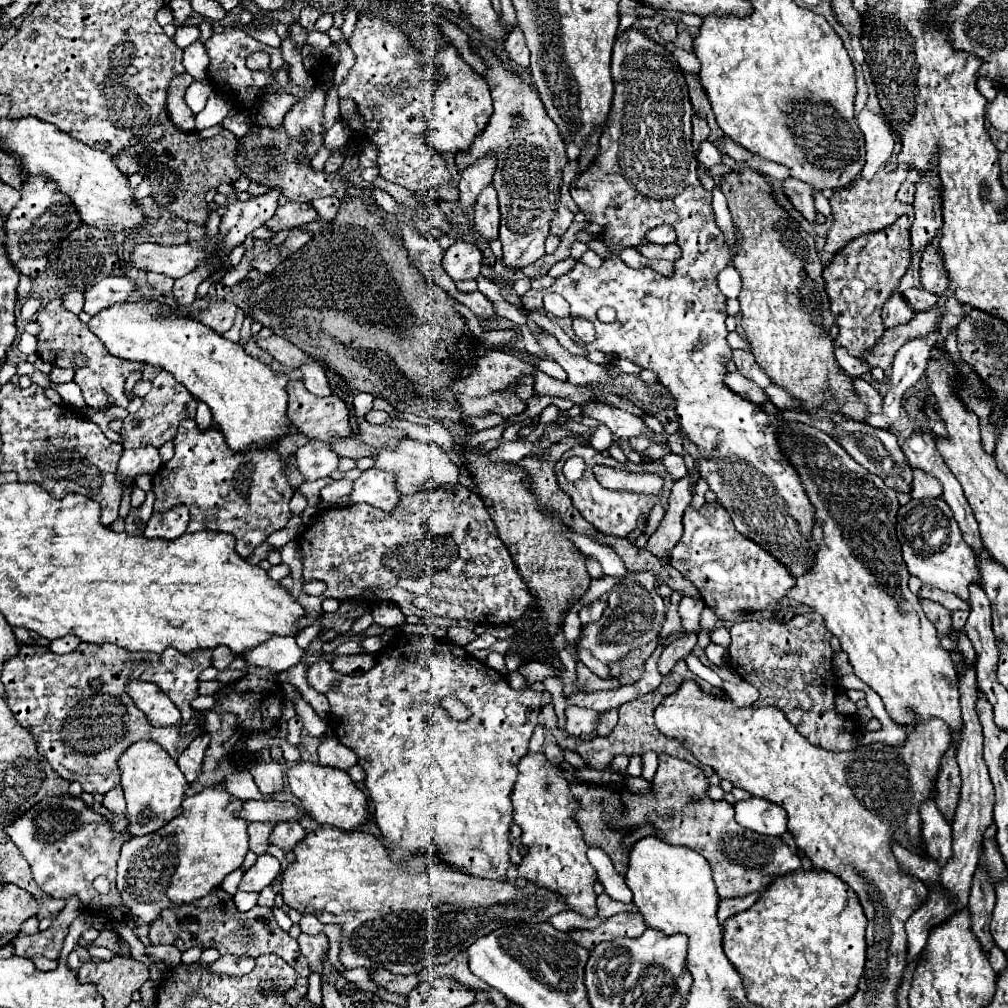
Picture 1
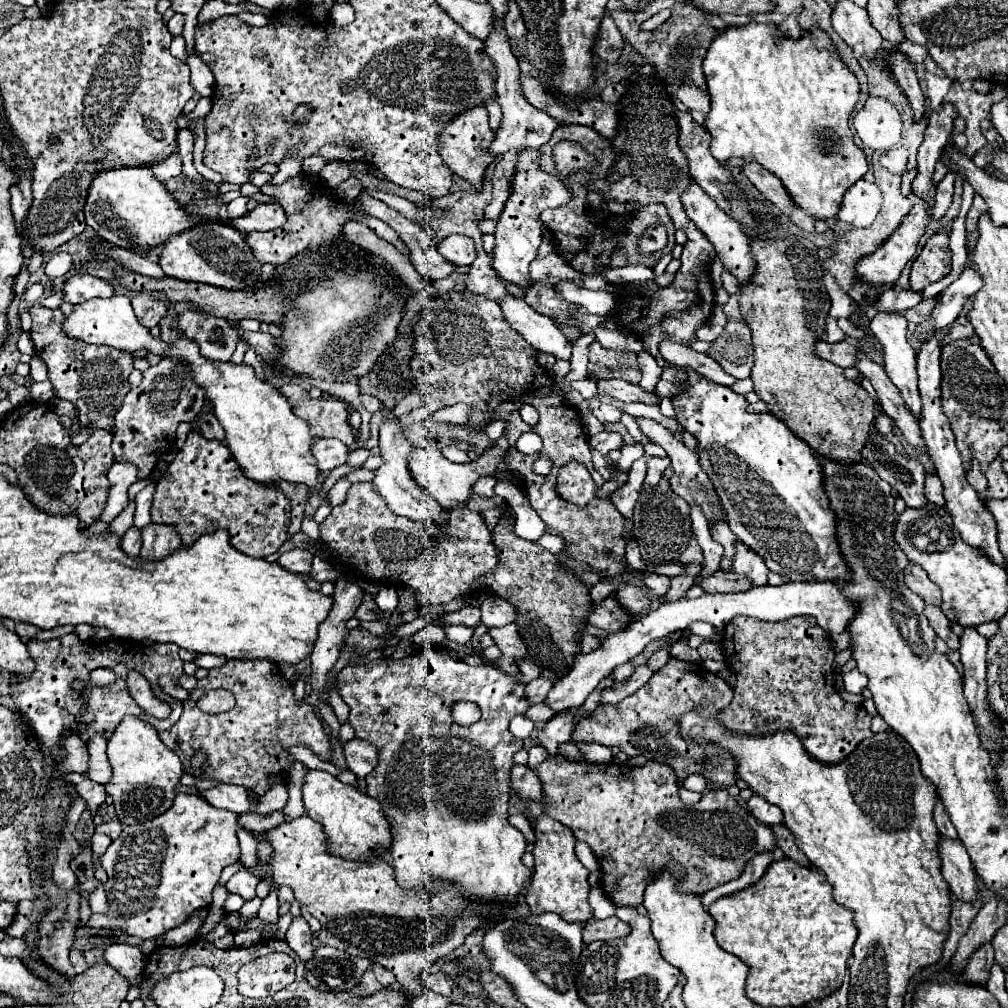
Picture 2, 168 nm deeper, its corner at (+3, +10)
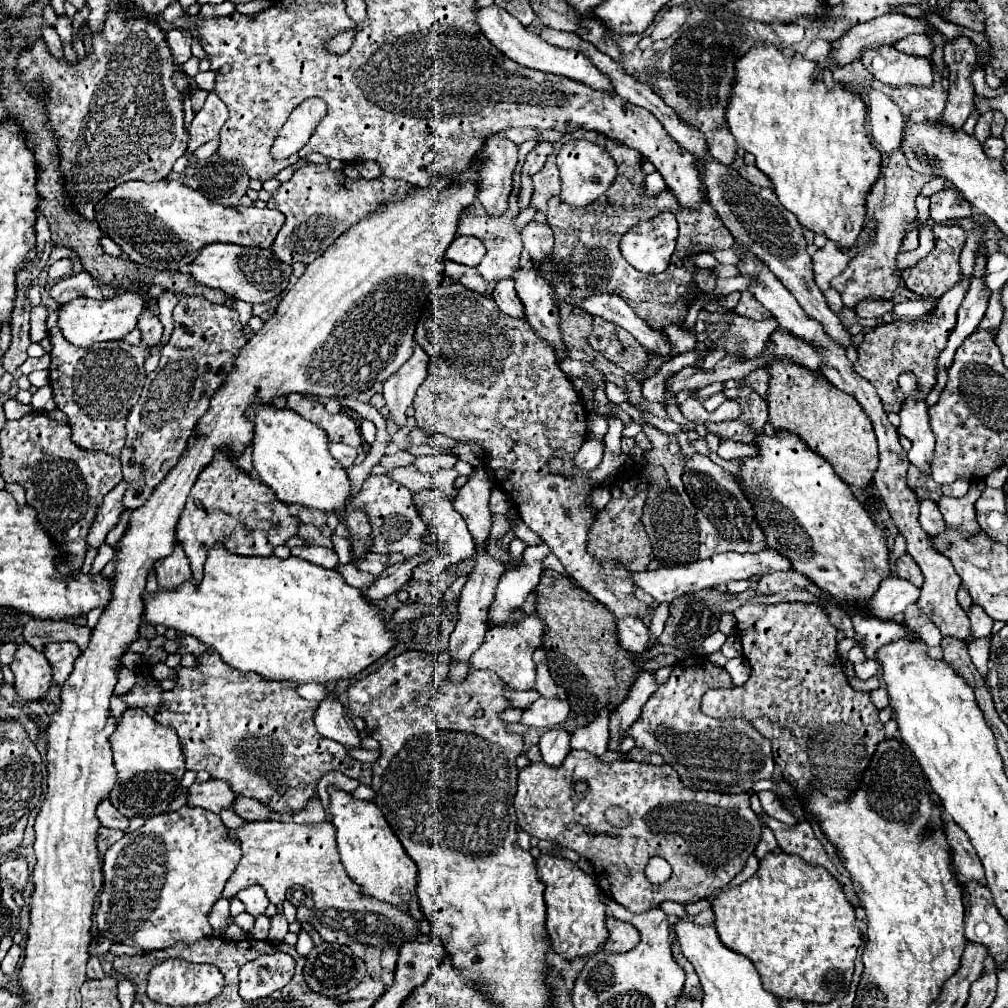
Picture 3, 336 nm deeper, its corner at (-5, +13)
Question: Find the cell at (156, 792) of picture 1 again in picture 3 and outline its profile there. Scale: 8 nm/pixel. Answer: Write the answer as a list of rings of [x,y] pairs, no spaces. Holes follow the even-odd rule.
[[[128,708],[110,736],[118,780],[110,792],[112,804],[126,818],[152,818],[164,814],[168,806],[184,792],[180,780],[186,772],[186,760],[172,728],[158,724],[140,708]]]

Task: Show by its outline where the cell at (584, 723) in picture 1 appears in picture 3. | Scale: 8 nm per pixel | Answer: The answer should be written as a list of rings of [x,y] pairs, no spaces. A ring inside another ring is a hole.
[[[550,728],[540,738],[542,760],[550,766],[560,766],[570,752],[570,732],[566,728]]]

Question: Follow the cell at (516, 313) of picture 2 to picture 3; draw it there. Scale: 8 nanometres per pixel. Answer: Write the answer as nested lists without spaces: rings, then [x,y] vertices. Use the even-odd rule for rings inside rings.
[[[512,278],[504,280],[504,282],[498,282],[494,286],[494,292],[492,292],[492,298],[496,300],[496,304],[500,306],[500,310],[512,318],[526,318],[524,314],[524,304],[520,302],[518,294],[516,294],[515,283],[512,282]]]

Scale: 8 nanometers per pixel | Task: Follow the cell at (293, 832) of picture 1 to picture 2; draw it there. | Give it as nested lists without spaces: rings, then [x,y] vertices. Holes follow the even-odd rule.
[[[274,811],[270,815],[260,815],[260,813],[242,813],[238,815],[238,823],[252,831],[252,833],[264,833],[264,831],[270,831],[274,827],[278,827],[280,823],[284,823],[286,817],[282,811]]]

